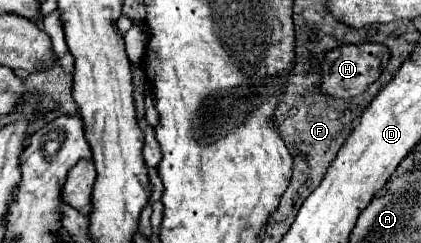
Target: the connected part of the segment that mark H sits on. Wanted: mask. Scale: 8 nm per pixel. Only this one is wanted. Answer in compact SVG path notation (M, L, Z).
M363 43L363 45L343 45L331 51L327 55L327 63L323 63L323 83L321 87L327 91L327 95L335 97L355 97L363 93L373 81L379 79L383 67L387 65L389 49L385 45L377 43Z

